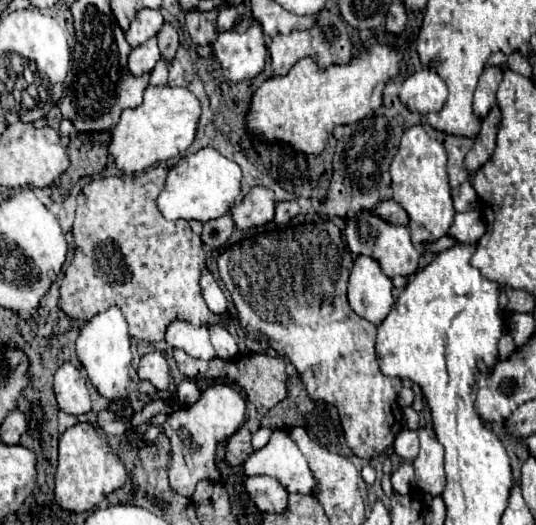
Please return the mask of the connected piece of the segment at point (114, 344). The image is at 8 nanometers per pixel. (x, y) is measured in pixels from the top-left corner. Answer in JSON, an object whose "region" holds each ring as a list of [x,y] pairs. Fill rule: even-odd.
{"region":[[[110,307],[104,313],[98,313],[94,319],[90,319],[86,323],[86,327],[80,331],[80,337],[76,339],[76,355],[82,363],[82,367],[86,369],[90,383],[96,387],[96,391],[106,397],[108,401],[122,401],[118,403],[118,419],[126,425],[126,431],[122,435],[122,445],[128,449],[134,447],[148,447],[148,445],[156,445],[154,441],[144,439],[144,435],[140,435],[138,427],[130,425],[130,417],[134,415],[134,409],[126,403],[126,389],[128,389],[128,369],[132,363],[132,351],[130,351],[130,335],[128,335],[128,327],[124,321],[124,315],[120,313],[120,309]]]}

